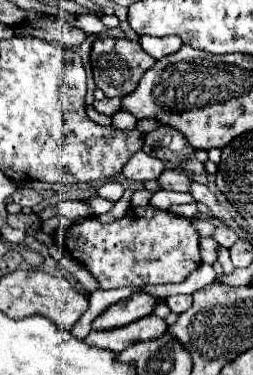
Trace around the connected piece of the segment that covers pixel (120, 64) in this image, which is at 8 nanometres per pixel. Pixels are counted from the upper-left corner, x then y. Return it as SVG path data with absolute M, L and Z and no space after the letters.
M98 38L92 44L92 54L90 54L90 64L94 72L94 82L96 86L106 94L106 96L120 96L124 98L126 94L134 92L142 74L154 66L154 58L142 50L138 42L130 42L126 38Z

